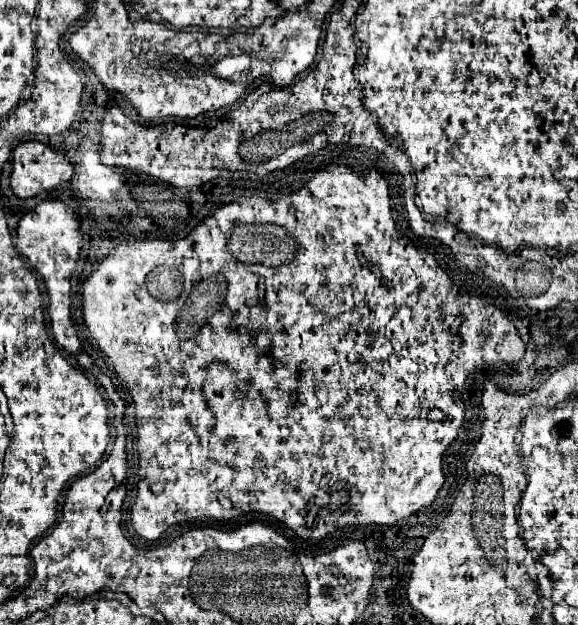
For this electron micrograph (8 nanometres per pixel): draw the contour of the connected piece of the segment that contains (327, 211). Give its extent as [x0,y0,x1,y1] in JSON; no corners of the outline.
[81,164,525,550]

